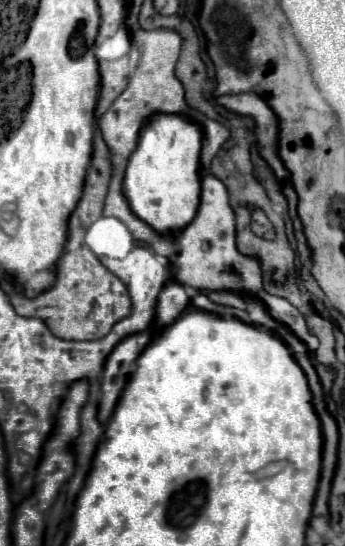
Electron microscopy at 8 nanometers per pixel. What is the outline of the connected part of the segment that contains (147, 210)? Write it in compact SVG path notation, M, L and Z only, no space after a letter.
M152 116L140 132L138 146L132 152L124 172L122 188L130 210L162 236L184 230L196 216L200 200L200 148L202 130L184 116Z

